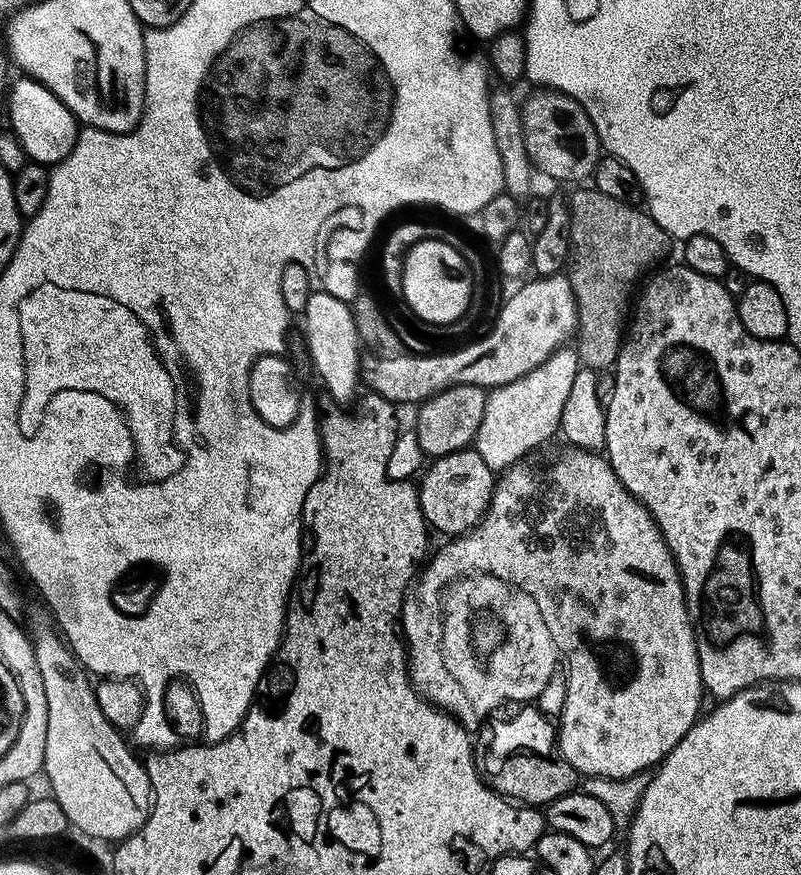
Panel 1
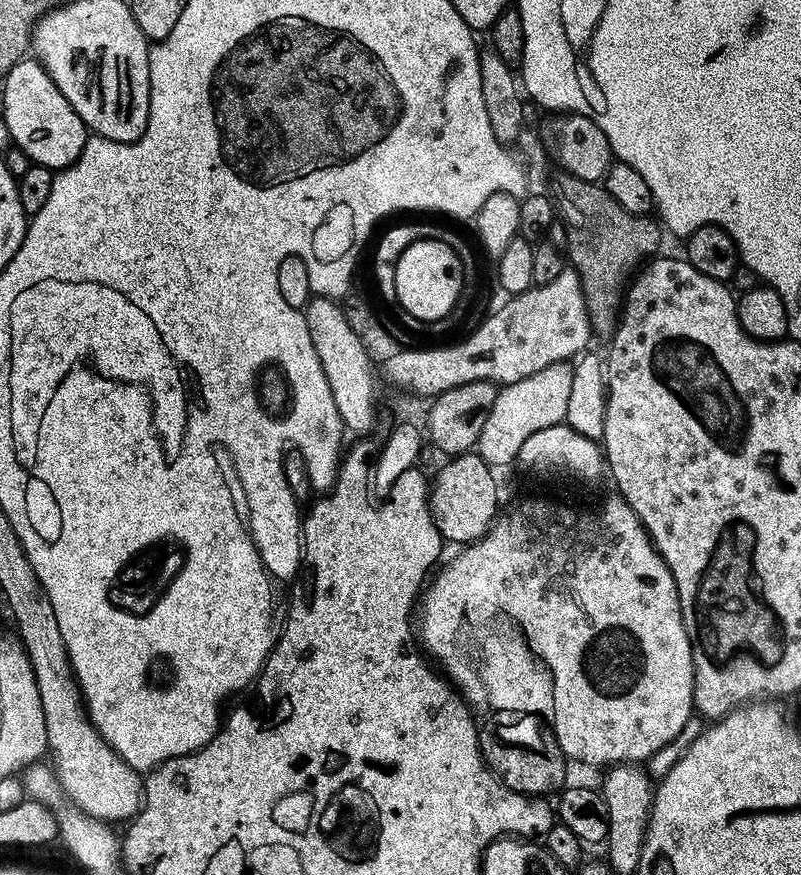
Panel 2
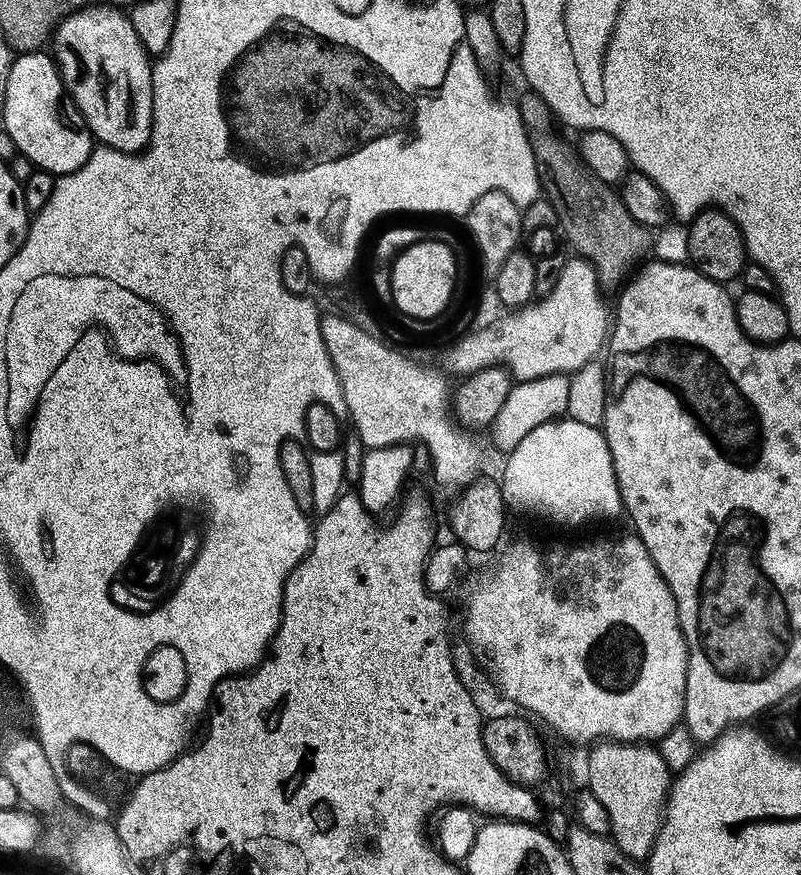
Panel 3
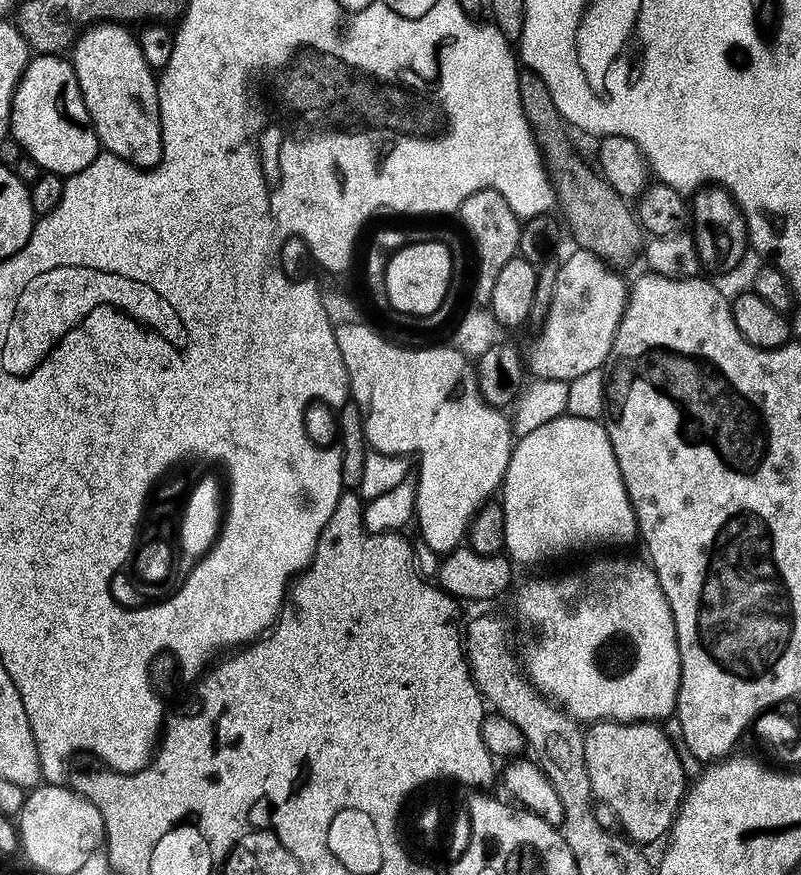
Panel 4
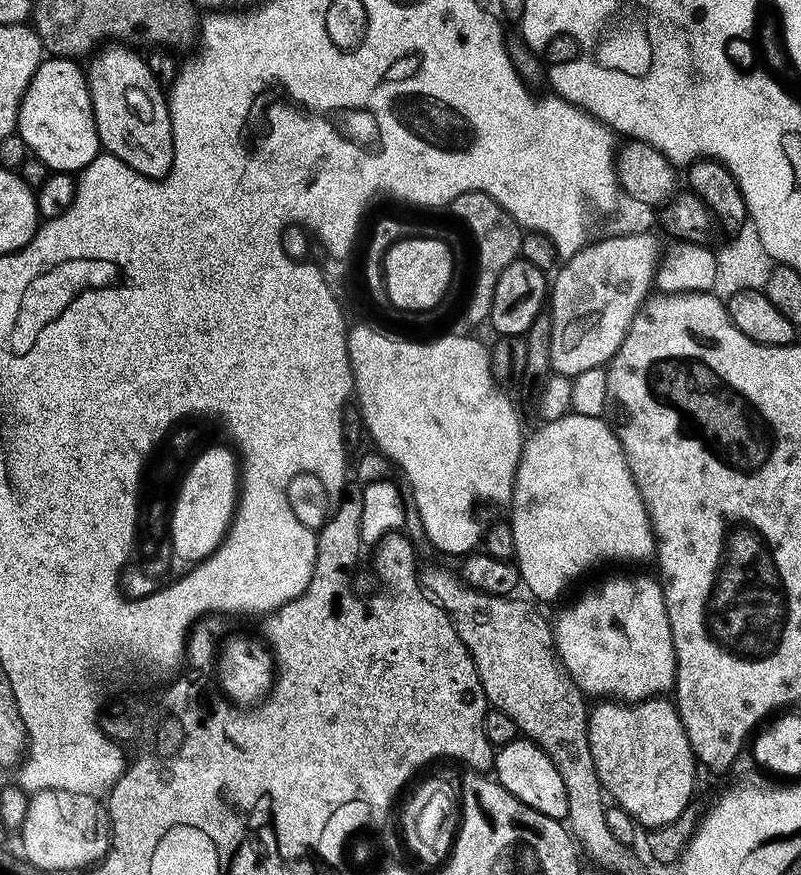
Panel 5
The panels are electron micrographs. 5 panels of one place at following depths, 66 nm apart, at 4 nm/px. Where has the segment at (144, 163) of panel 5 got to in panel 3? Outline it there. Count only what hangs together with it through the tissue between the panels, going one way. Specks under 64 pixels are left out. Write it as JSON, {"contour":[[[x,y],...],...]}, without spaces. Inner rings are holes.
{"contour":[[[107,6],[83,8],[64,19],[54,33],[54,59],[60,67],[60,79],[63,80],[67,95],[80,113],[93,137],[103,147],[123,152],[142,152],[148,147],[152,137],[152,101],[151,76],[153,61],[148,52],[138,42],[134,34],[131,19],[121,9]]]}

